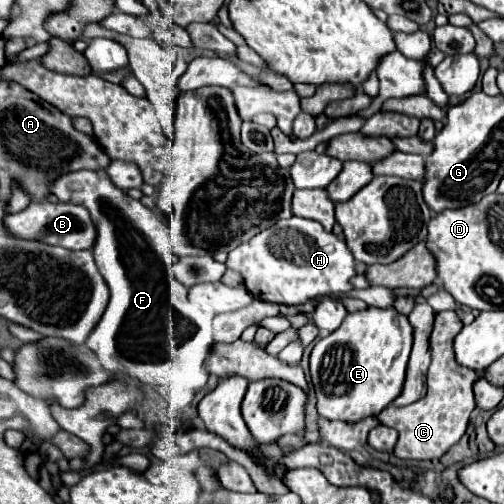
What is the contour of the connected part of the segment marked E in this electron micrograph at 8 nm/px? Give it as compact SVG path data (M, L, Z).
M369 307L365 311L349 313L337 331L317 341L309 357L317 413L325 419L347 423L371 415L377 417L403 389L413 341L411 333L413 329L409 319L393 307Z

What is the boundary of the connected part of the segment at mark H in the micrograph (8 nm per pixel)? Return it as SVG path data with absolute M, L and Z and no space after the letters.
M295 215L233 249L225 265L243 275L245 287L255 299L281 305L301 305L315 297L349 293L353 289L351 277L357 275L355 257L343 237L325 231L319 221Z

